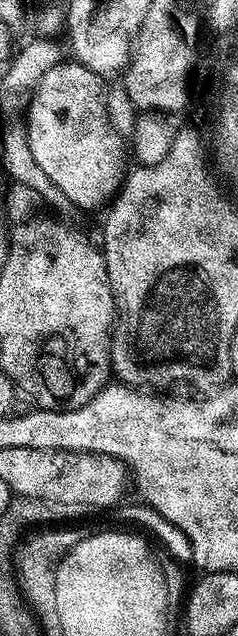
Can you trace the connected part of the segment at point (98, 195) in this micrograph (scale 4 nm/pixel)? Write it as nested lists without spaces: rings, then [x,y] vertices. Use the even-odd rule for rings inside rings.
[[[74,63],[72,67],[73,120],[65,124],[65,80],[57,68],[47,70],[33,92],[27,113],[31,154],[35,154],[35,162],[42,168],[43,174],[47,174],[47,178],[63,190],[74,209],[104,209],[121,189],[121,182],[127,175],[127,148],[121,145],[124,144],[122,137],[117,136],[109,125],[106,105],[100,99],[93,100],[93,92],[101,88],[102,77],[79,63]],[[64,128],[69,140],[61,140]]]

